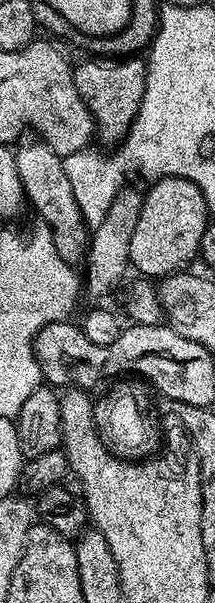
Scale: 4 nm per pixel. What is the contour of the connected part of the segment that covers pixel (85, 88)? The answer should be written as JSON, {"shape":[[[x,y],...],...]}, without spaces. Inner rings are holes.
{"shape":[[[141,58],[85,59],[87,60],[81,65],[73,68],[75,90],[93,116],[96,139],[101,139],[105,144],[116,145],[125,139],[143,102],[146,61]]]}

